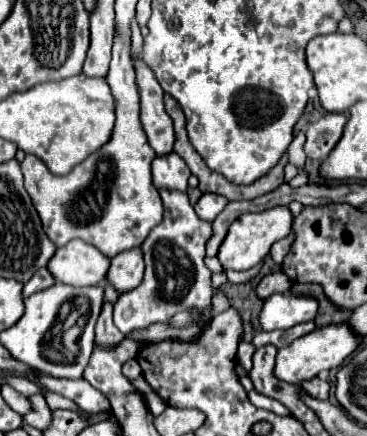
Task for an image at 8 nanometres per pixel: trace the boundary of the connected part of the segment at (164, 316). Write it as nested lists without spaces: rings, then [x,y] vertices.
[[[160,188],[160,198],[164,204],[164,216],[158,226],[150,230],[142,244],[146,272],[138,288],[118,296],[114,304],[114,324],[120,332],[132,332],[136,328],[146,328],[150,324],[168,324],[170,316],[186,308],[204,308],[210,304],[214,294],[210,282],[210,270],[204,266],[204,244],[212,236],[210,222],[196,216],[188,202],[186,192],[174,192]]]

